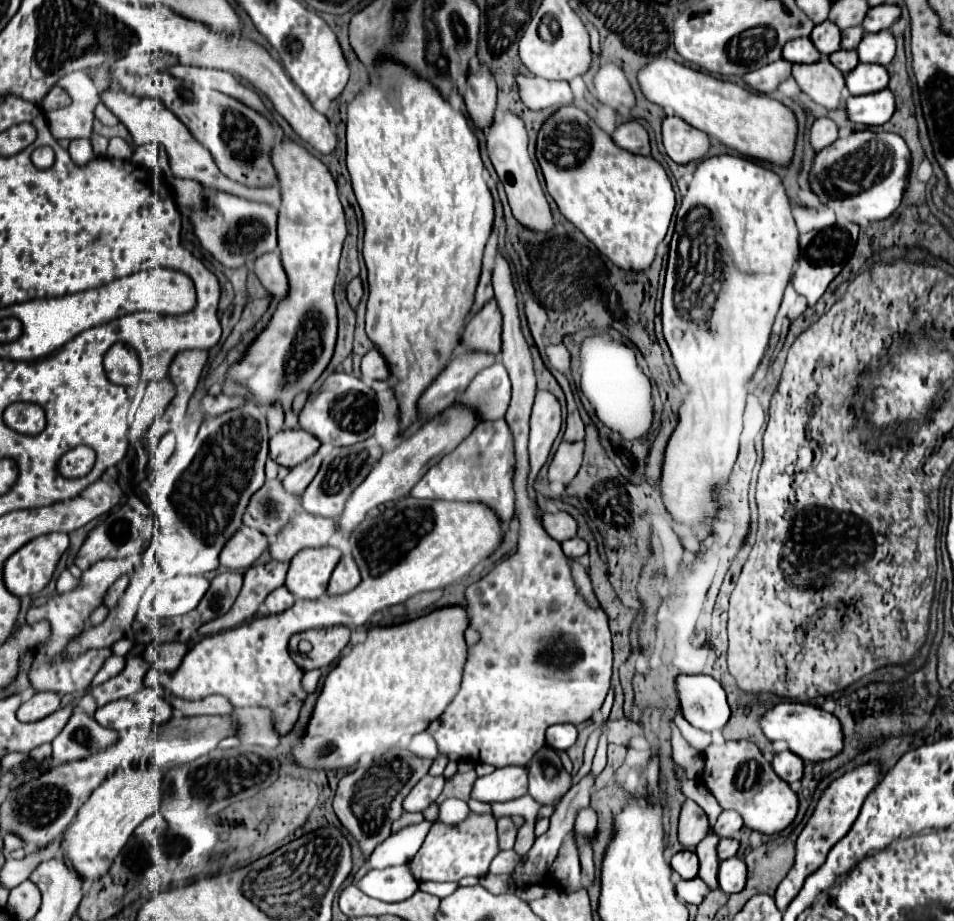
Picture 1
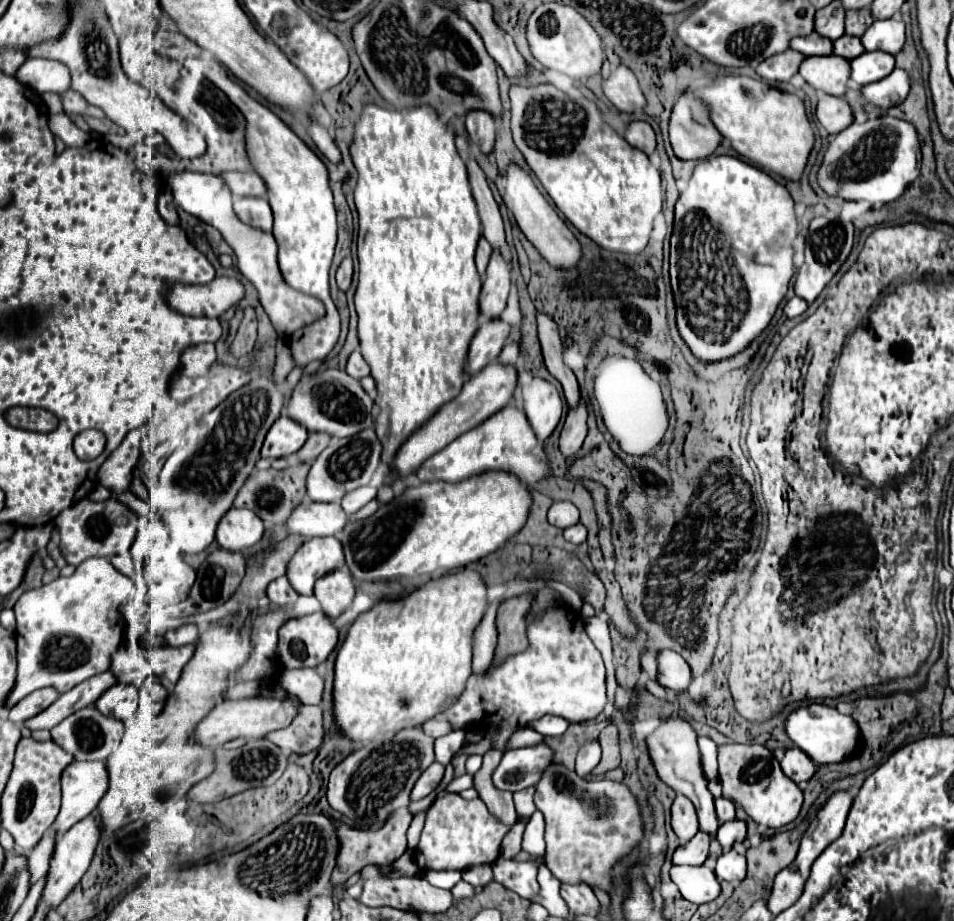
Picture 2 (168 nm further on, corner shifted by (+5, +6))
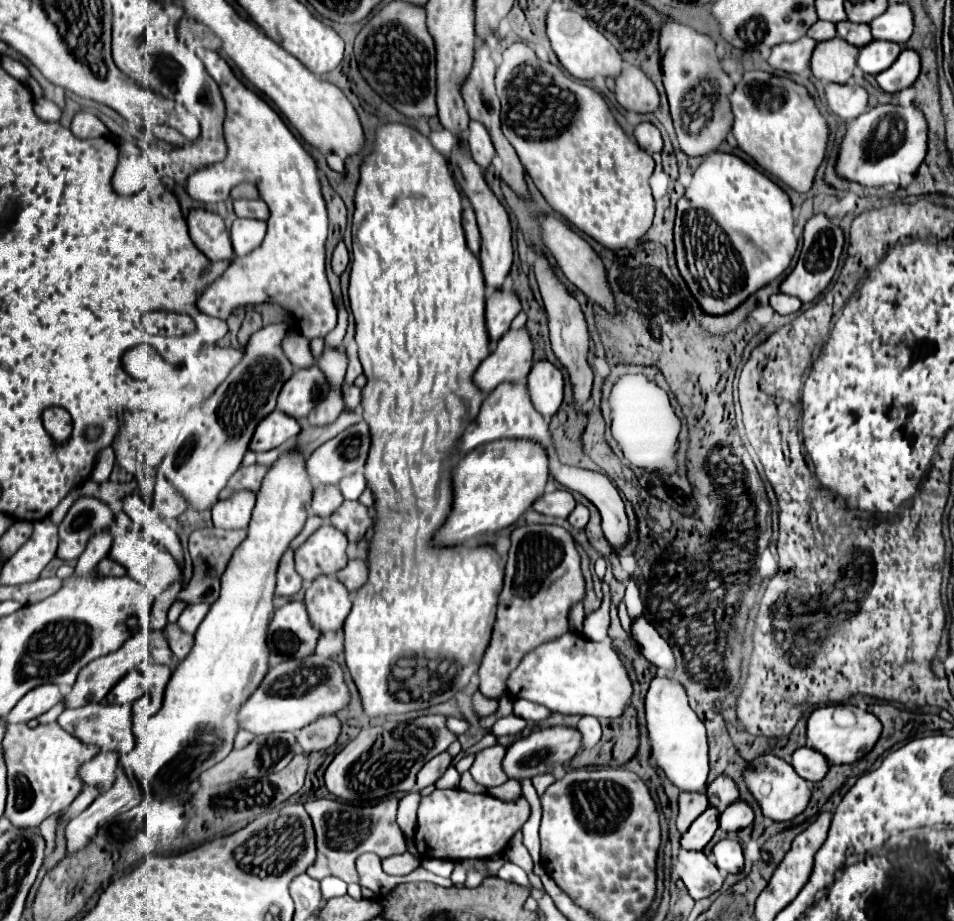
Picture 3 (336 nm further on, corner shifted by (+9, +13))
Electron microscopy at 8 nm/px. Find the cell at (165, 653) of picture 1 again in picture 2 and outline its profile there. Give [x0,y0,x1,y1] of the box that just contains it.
[164,625,198,647]

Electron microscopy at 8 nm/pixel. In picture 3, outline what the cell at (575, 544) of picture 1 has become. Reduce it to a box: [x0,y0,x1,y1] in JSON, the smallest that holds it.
[568,504,590,528]

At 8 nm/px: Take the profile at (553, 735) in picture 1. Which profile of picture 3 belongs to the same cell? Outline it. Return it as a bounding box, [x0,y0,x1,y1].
[514,700,550,722]

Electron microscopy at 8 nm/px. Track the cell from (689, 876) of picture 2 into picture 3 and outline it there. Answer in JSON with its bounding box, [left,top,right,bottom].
[678,850,724,900]

